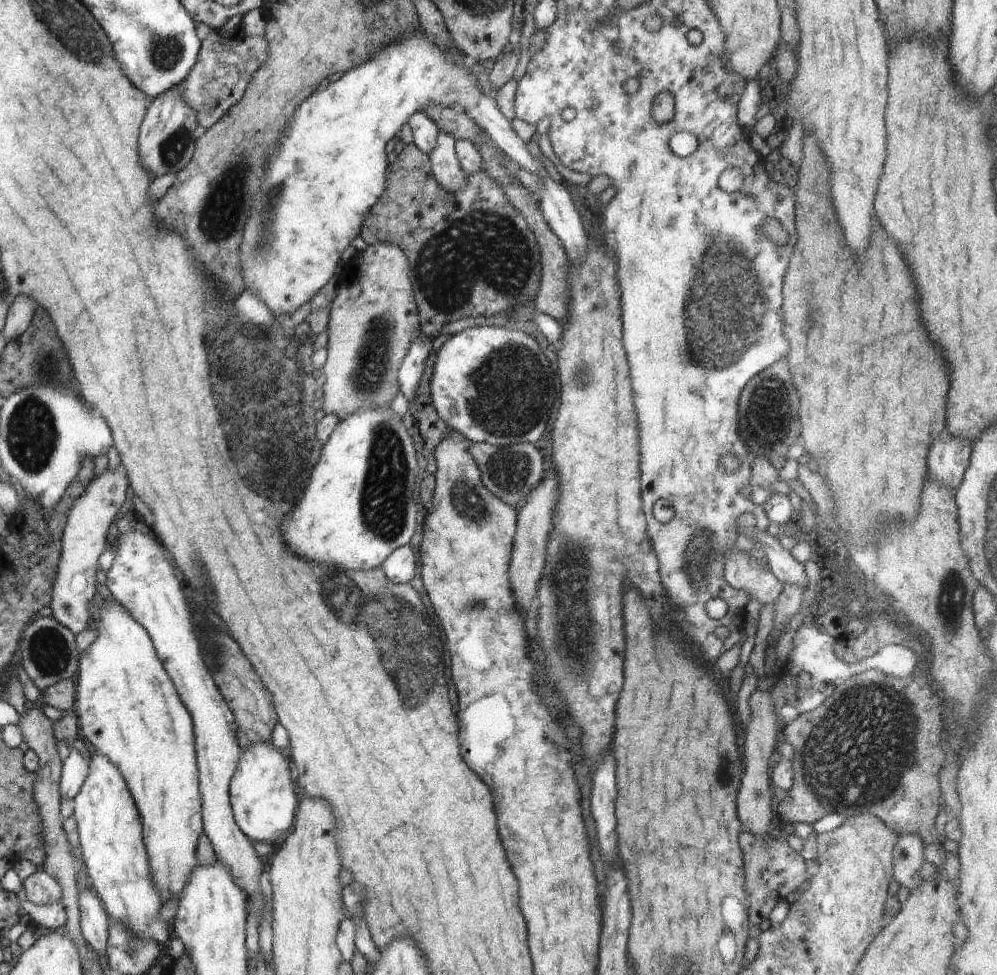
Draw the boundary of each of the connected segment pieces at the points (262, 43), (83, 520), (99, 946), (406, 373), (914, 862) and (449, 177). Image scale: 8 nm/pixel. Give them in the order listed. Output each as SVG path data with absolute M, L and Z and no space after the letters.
M238 24L231 31L211 29L208 36L201 41L196 64L182 82L181 95L197 116L197 125L193 132L196 139L244 96L252 75L266 62L268 53L269 44L265 35L248 34L242 24Z
M108 467L88 484L86 492L78 498L78 504L73 504L69 511L62 535L61 558L57 564L57 579L54 581L53 603L49 614L75 635L88 629L90 620L96 618L90 614L90 608L97 591L95 584L99 569L98 558L108 549L106 533L126 498L128 486L127 474L118 468L114 470Z
M87 888L79 894L81 933L96 955L105 954L109 937L109 918L96 892Z
M422 334L410 345L398 369L399 390L410 402L424 374L426 358L432 352L432 340Z
M900 834L898 842L894 845L893 848L893 878L896 882L904 888L913 891L915 888L922 886L924 882L923 878L919 875L920 868L922 864L925 863L925 859L922 855L922 850L924 850L923 840L918 835L913 834Z
M440 129L436 146L429 154L434 178L445 191L451 193L461 191L469 179L459 163L455 144L455 138Z

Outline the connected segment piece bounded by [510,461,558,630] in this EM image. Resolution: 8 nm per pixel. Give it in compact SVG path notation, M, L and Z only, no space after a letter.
M553 462L550 470L544 474L543 479L529 492L527 501L520 506L517 517L517 527L513 547L511 548L512 562L510 562L510 586L514 590L514 598L518 608L524 614L526 630L532 630L536 626L536 614L538 614L538 580L544 566L546 556L546 540L552 528L555 509L556 494L558 494L558 478L556 478Z

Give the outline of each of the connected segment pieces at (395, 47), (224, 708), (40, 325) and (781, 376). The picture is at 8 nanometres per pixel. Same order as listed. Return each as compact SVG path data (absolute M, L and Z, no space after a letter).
M419 24L373 59L343 73L339 80L330 83L324 90L313 92L294 109L292 117L287 120L284 136L278 142L278 150L269 158L260 188L252 198L252 206L244 224L244 238L240 244L239 262L244 290L249 289L262 300L274 318L280 314L291 315L302 304L310 302L334 276L336 266L342 263L342 252L359 236L364 219L385 191L386 171L392 160L386 154L386 144L394 136L399 136L400 128L411 114L420 111L428 103L464 109L508 159L537 175L539 207L546 224L560 239L570 266L581 261L590 242L588 230L566 187L553 180L542 161L530 153L526 143L512 129L511 122L500 112L495 100L483 94L470 68L464 69L461 63L453 63L427 37Z
M139 522L130 532L120 535L113 549L115 558L106 575L106 588L149 633L157 657L164 664L163 667L176 687L180 700L192 717L199 770L203 834L212 844L217 860L227 868L235 883L242 892L245 892L248 914L252 898L256 894L262 896L264 904L258 912L260 925L264 918L264 910L272 912L270 900L260 889L260 875L266 869L265 861L258 857L253 847L254 843L236 824L229 797L229 784L243 751L237 741L234 713L218 690L212 674L204 665L198 651L200 646L195 628L192 626L194 620L188 610L186 594L182 590L180 580L176 578L176 566L163 544L152 532L152 528Z
M42 305L36 307L30 326L17 339L6 343L2 362L4 362L4 388L6 388L4 396L30 385L46 385L58 390L66 389L72 394L78 392L74 388L70 390L68 386L70 382L76 382L73 366L49 312Z
M780 358L778 362L774 362L750 378L739 398L738 418L742 440L754 456L766 456L769 461L774 456L784 456L786 459L788 448L798 443L796 438L800 432L800 424L798 424L800 398L792 386L792 382L784 382L784 380L792 380L792 378L788 372L786 358Z

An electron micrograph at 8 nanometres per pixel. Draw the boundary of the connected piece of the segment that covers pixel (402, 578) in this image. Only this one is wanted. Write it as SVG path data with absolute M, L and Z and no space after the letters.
M408 543L394 550L382 563L381 567L387 579L398 584L409 584L418 572L417 567L419 564L420 562L414 554L412 545Z

